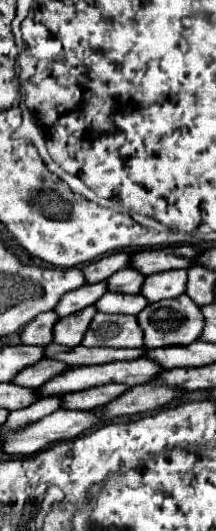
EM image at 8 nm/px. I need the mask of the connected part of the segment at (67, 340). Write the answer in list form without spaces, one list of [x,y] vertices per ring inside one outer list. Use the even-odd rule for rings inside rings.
[[[87,306],[85,310],[71,314],[69,318],[61,318],[53,330],[53,336],[55,336],[53,342],[63,344],[63,346],[79,346],[95,312],[97,312],[95,306]]]

